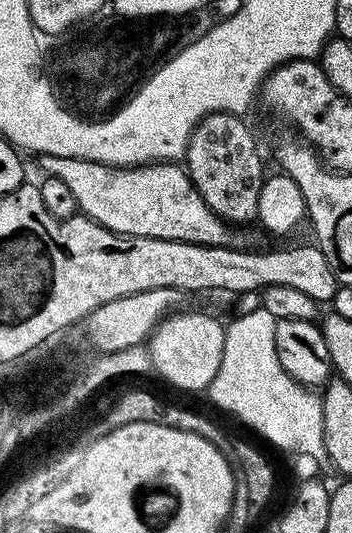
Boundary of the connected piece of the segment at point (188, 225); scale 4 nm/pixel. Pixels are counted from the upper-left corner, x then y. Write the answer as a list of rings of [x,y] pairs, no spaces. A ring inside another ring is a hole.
[[[42,155],[38,161],[46,176],[61,179],[61,183],[69,187],[73,199],[77,199],[82,216],[112,229],[114,233],[198,245],[236,244],[236,230],[207,206],[188,177],[186,168],[178,164],[152,163],[120,167],[61,155]]]

